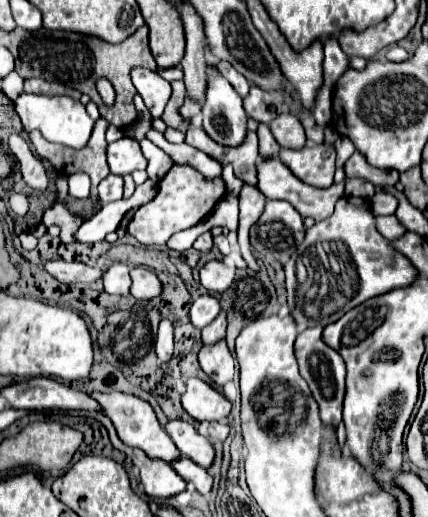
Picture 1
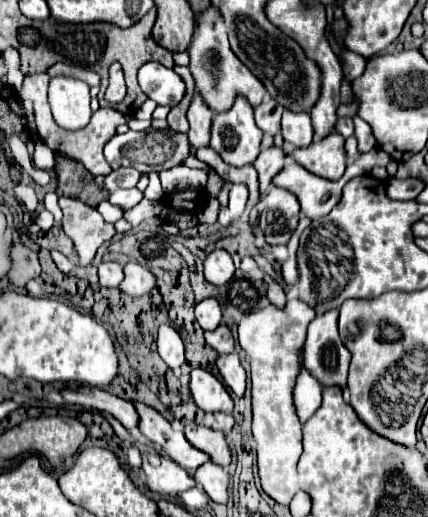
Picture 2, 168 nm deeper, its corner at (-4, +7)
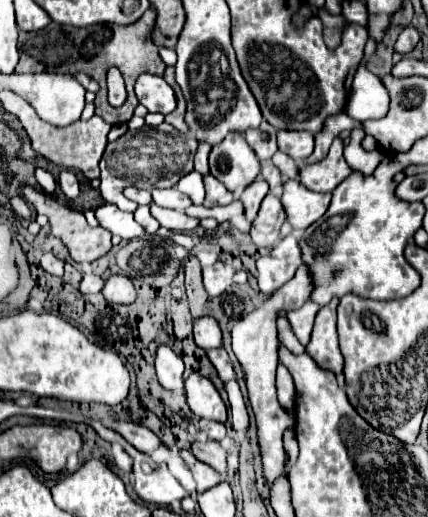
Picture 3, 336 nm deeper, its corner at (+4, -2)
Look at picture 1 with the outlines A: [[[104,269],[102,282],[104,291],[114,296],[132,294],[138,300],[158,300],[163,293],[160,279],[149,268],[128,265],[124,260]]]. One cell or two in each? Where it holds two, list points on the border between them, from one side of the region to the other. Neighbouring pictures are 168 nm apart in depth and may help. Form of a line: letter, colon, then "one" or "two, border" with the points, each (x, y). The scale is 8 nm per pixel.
A: two, border (131, 267), (129, 270), (131, 284), (128, 287), (130, 293)

